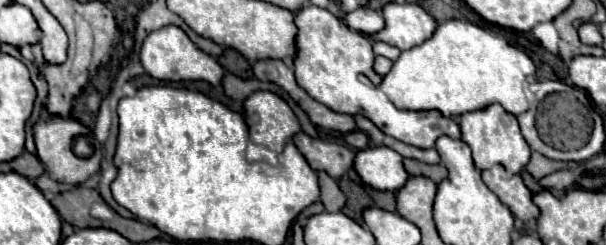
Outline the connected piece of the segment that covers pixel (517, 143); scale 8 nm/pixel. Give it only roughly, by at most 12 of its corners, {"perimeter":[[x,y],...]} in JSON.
{"perimeter":[[498,103],[460,115],[478,169],[516,175],[530,147]]}

